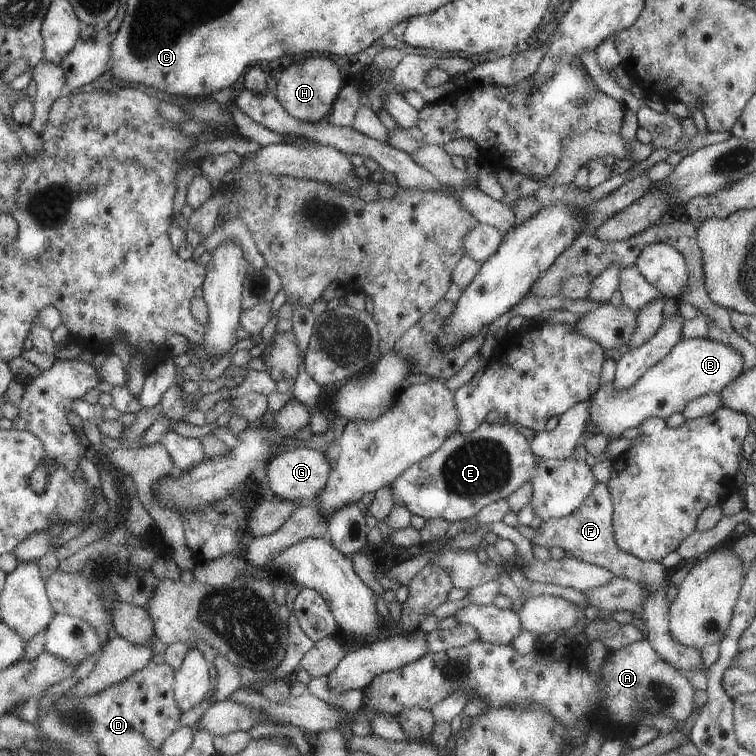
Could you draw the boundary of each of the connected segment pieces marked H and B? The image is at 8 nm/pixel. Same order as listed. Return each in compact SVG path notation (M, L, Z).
M306 58L304 62L296 62L282 72L276 86L276 99L296 120L316 124L327 119L326 114L338 98L340 88L340 68L330 58Z
M708 337L683 338L676 344L676 347L670 354L663 360L660 360L658 364L654 364L628 390L617 392L616 388L614 388L614 382L600 386L588 398L588 402L590 402L590 416L586 420L584 430L596 430L596 434L600 433L606 436L607 439L613 440L614 438L620 438L628 429L638 428L648 418L657 417L666 420L675 413L682 413L692 400L708 394L720 393L720 390L724 390L726 384L730 384L734 378L738 378L738 374L742 372L742 366L744 366L743 356L740 356L740 353L736 352L735 348L730 348L730 346L722 344L722 342L716 342L716 340L709 339Z

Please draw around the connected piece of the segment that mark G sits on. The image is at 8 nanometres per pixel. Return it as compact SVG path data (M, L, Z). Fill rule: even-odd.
M301 447L278 454L265 467L268 486L274 495L300 504L314 502L316 496L322 492L324 484L327 484L328 476L331 475L331 464L328 464L324 453L312 448Z

